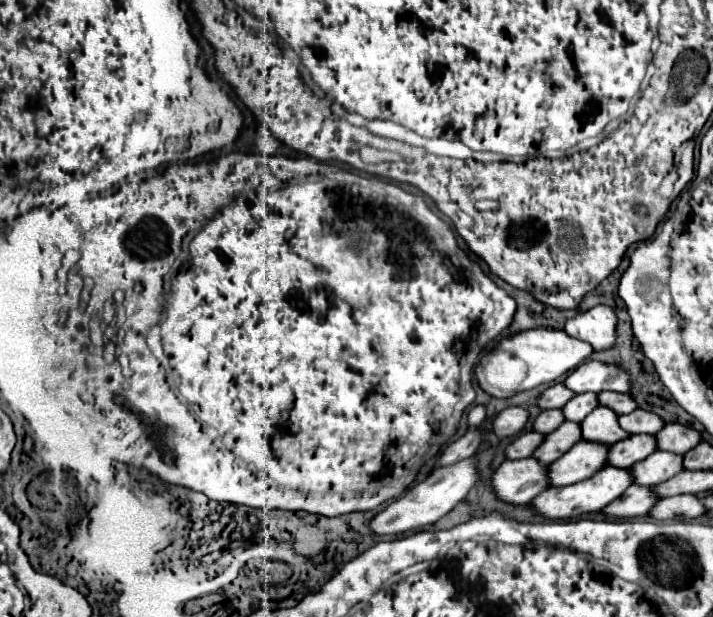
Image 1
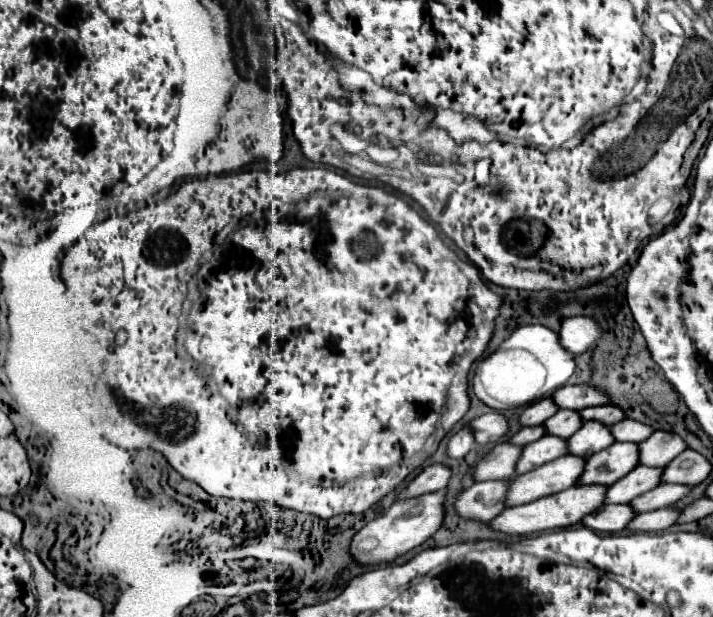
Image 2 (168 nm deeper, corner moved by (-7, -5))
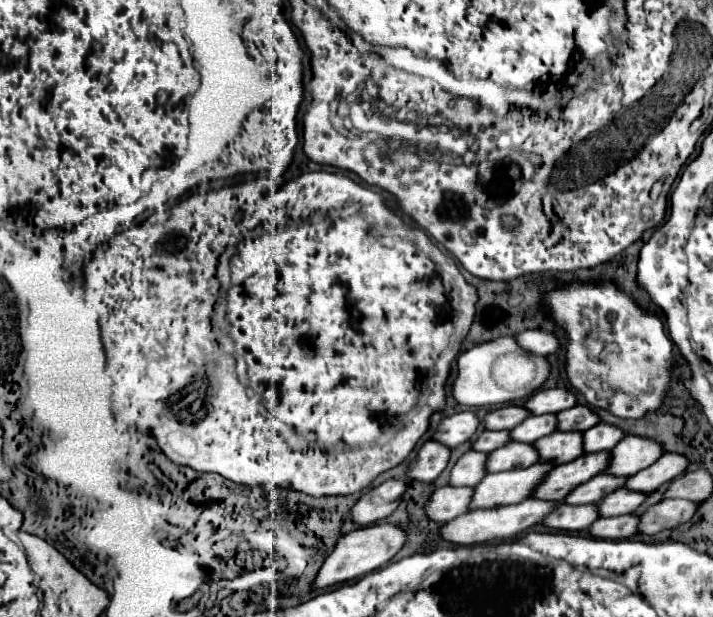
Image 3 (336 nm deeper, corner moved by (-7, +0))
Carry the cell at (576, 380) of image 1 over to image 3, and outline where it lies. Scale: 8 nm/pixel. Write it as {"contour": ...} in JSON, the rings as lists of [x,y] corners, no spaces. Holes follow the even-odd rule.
{"contour":[[[555,387],[555,389],[541,389],[537,391],[531,399],[525,401],[525,407],[533,413],[533,415],[543,415],[543,413],[559,413],[563,409],[575,407],[577,405],[577,397],[573,391],[563,389],[563,387]]]}

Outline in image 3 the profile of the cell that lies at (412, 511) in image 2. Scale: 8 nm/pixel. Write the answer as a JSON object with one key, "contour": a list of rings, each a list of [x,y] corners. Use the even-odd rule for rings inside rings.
{"contour":[[[379,521],[379,523],[367,525],[367,527],[359,527],[351,533],[347,533],[347,535],[343,535],[337,541],[335,551],[323,563],[315,585],[317,587],[327,587],[327,585],[333,585],[333,583],[349,581],[353,577],[371,573],[371,571],[387,565],[399,553],[399,549],[405,545],[405,541],[407,541],[407,531],[403,531],[399,525],[393,525],[393,523]]]}

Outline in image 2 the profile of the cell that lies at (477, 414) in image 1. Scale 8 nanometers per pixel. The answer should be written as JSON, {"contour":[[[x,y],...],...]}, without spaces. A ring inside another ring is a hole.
{"contour":[[[465,426],[465,428],[459,430],[457,434],[453,434],[453,436],[449,438],[449,444],[447,444],[447,456],[453,458],[453,460],[465,458],[467,452],[471,450],[473,442],[475,442],[471,436],[473,436],[473,432],[471,432],[469,426]]]}

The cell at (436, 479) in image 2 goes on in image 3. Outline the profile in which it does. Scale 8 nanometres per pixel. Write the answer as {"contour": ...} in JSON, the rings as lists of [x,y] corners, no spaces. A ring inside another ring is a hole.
{"contour":[[[391,479],[379,487],[373,487],[351,509],[353,521],[357,521],[359,525],[371,525],[375,521],[389,517],[397,509],[405,489],[407,489],[405,479]]]}

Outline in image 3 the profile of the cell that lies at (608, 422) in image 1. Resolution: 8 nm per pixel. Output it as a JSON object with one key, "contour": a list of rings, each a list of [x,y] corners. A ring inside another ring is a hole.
{"contour":[[[559,431],[557,435],[547,435],[533,443],[539,447],[539,461],[549,461],[563,465],[581,457],[583,451],[583,433],[581,431]]]}

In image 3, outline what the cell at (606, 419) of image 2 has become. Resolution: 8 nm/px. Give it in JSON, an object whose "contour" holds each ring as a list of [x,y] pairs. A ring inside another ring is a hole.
{"contour":[[[575,405],[571,409],[557,413],[557,419],[559,419],[559,431],[587,431],[601,421],[593,409],[583,405]]]}

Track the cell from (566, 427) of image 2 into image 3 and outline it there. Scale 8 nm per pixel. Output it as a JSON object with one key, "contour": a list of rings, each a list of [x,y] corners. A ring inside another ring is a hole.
{"contour":[[[547,413],[547,415],[531,415],[527,421],[519,423],[517,427],[511,429],[511,439],[521,441],[521,443],[535,443],[537,439],[551,435],[557,431],[557,417]]]}

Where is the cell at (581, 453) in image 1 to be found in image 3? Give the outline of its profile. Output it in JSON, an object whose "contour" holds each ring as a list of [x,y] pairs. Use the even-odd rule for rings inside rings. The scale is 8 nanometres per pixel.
{"contour":[[[535,463],[527,469],[489,473],[483,483],[475,485],[475,499],[471,501],[471,509],[521,503],[523,499],[533,495],[551,467],[551,463]]]}

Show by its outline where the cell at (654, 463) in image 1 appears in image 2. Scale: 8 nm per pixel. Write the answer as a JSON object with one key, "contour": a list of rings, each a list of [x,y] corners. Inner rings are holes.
{"contour":[[[635,466],[627,476],[617,480],[615,484],[607,486],[605,492],[605,504],[627,504],[627,500],[633,500],[641,492],[653,490],[659,484],[661,468],[647,468],[647,466]]]}

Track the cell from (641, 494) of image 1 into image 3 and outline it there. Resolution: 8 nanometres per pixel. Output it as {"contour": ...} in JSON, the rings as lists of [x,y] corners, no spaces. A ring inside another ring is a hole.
{"contour":[[[563,503],[563,507],[559,507],[559,511],[551,515],[551,519],[545,519],[543,525],[557,531],[587,531],[599,517],[601,513],[595,503],[577,505],[577,507]]]}

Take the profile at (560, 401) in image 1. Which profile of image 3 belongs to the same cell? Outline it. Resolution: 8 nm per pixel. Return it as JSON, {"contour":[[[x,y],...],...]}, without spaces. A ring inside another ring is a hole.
{"contour":[[[509,405],[509,407],[501,407],[497,411],[491,411],[483,425],[487,429],[511,429],[519,423],[523,423],[531,413],[523,407],[523,405]]]}

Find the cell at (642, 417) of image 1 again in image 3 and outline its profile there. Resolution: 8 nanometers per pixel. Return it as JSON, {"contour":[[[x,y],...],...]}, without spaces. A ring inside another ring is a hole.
{"contour":[[[599,423],[591,429],[585,431],[585,453],[595,453],[595,451],[611,451],[611,447],[615,447],[623,437],[625,437],[625,431],[615,427],[615,425],[609,425],[609,423]]]}

